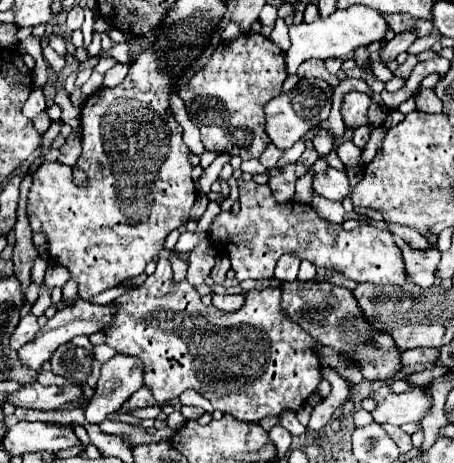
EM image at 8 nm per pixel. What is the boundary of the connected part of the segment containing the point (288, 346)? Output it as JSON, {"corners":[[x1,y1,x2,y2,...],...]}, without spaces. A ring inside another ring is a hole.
{"corners":[[162,257,156,263,154,275,150,275,142,285,132,287,114,299,114,305,118,307,118,313,106,327,102,327,106,345,114,347,118,353,132,355,142,361,144,387,152,391,158,403,166,403,176,399,182,391,194,389,204,395,214,409,230,413,246,423,258,423,262,417,280,415,286,409,296,411,322,381,322,365,316,355,318,341,306,335,304,329,298,329,294,321,286,321,286,317,282,317,278,287,250,289,242,309,222,313,214,307,204,307,196,289,190,287,188,281,174,283,170,261]]}

